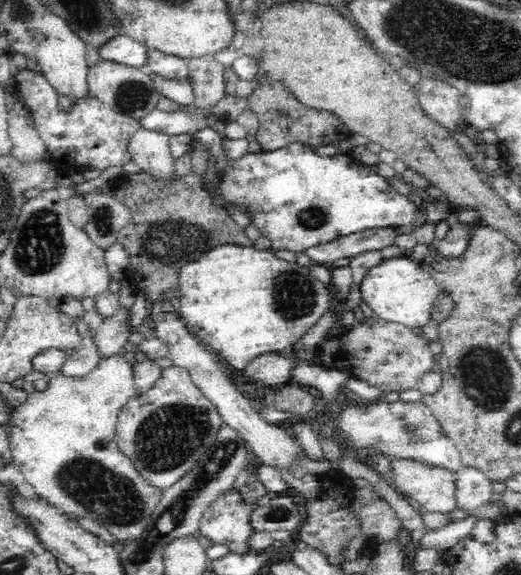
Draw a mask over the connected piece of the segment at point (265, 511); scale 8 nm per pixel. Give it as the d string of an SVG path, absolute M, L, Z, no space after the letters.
M288 494L279 495L266 506L256 506L249 515L254 531L299 530L306 519L305 505Z

